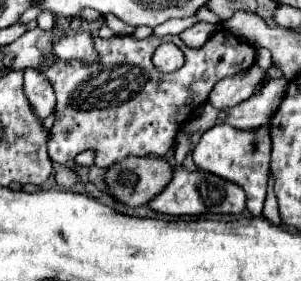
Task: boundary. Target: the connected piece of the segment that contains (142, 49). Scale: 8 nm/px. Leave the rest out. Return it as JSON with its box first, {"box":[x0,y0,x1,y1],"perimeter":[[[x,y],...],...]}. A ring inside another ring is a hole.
{"box":[43,29,253,167],"perimeter":[[[219,29],[213,37],[209,37],[209,41],[201,49],[187,47],[177,35],[163,37],[163,39],[149,35],[143,41],[129,37],[129,35],[125,35],[125,37],[113,35],[111,39],[101,39],[101,37],[93,35],[93,47],[95,47],[95,53],[99,55],[99,61],[95,61],[95,63],[83,63],[83,61],[75,61],[75,59],[71,59],[71,61],[55,59],[55,63],[43,71],[57,95],[55,123],[49,129],[49,143],[47,143],[49,157],[55,163],[69,163],[75,159],[75,155],[89,151],[89,149],[95,151],[97,167],[109,167],[111,163],[121,161],[127,155],[163,157],[175,145],[175,135],[181,129],[181,125],[187,119],[191,119],[197,113],[197,109],[207,101],[215,83],[225,77],[247,71],[253,65],[253,47],[249,43],[237,39],[235,35],[231,35],[225,29]],[[165,41],[175,43],[185,55],[183,67],[173,73],[161,73],[151,63],[155,49]]]}

